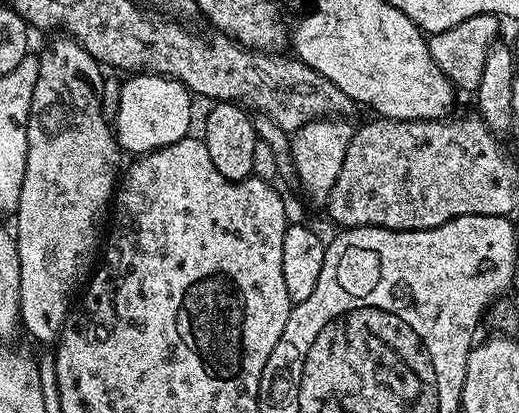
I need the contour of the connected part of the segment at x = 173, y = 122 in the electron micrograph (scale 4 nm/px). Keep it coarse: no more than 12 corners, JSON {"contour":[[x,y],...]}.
{"contour":[[133,74],[120,107],[144,153],[189,134],[194,101],[180,80]]}

